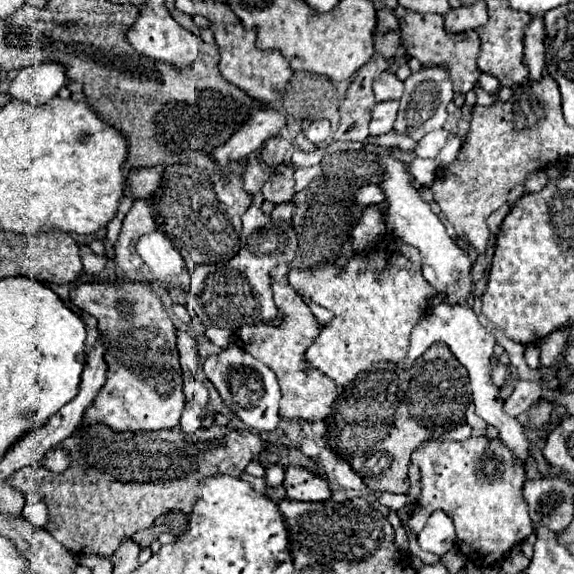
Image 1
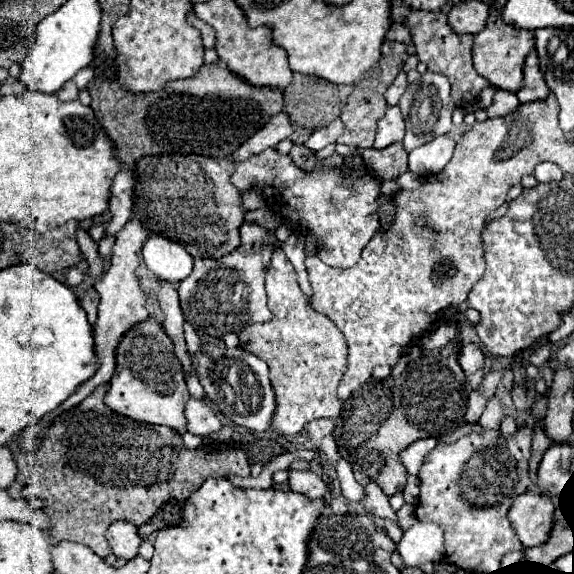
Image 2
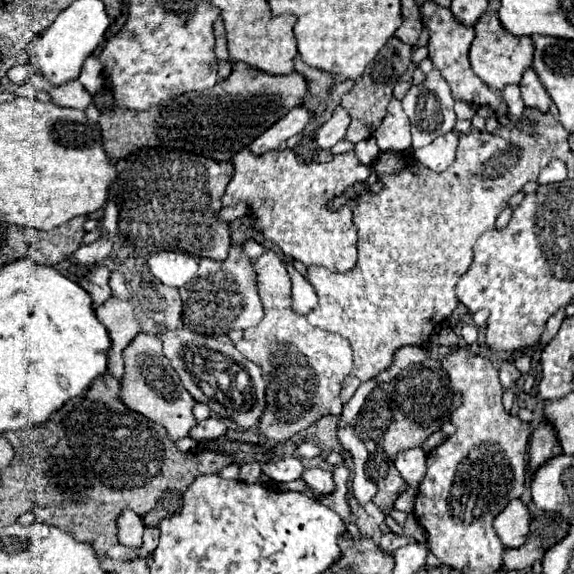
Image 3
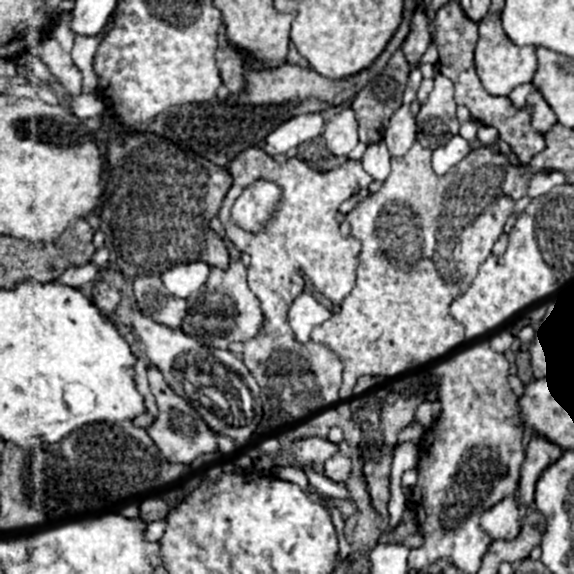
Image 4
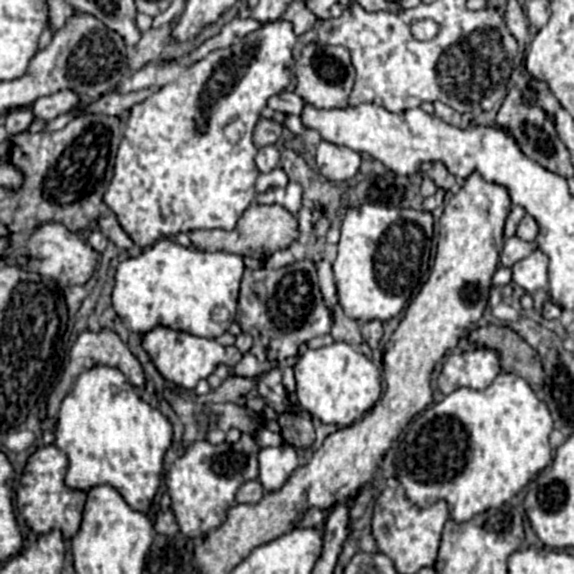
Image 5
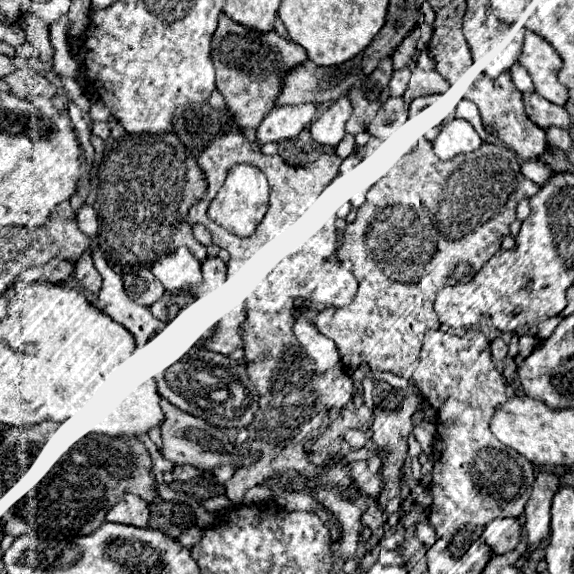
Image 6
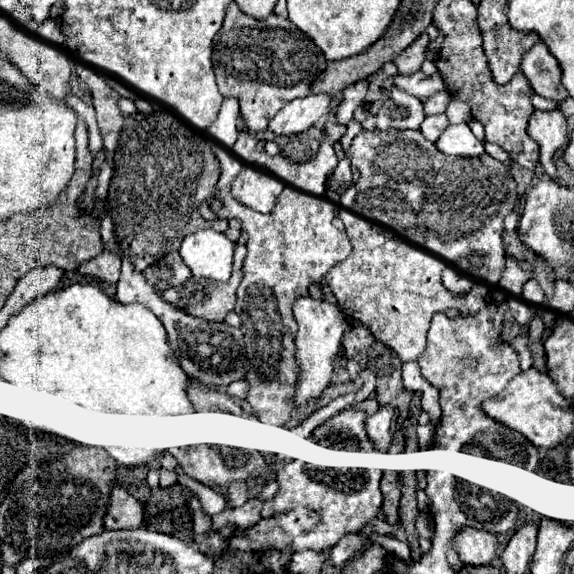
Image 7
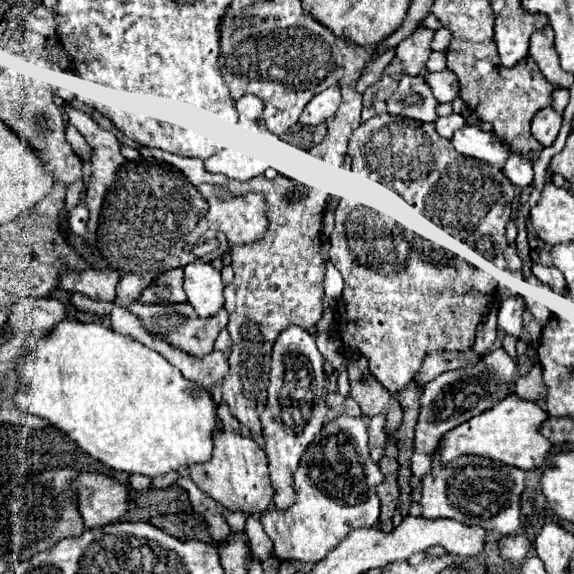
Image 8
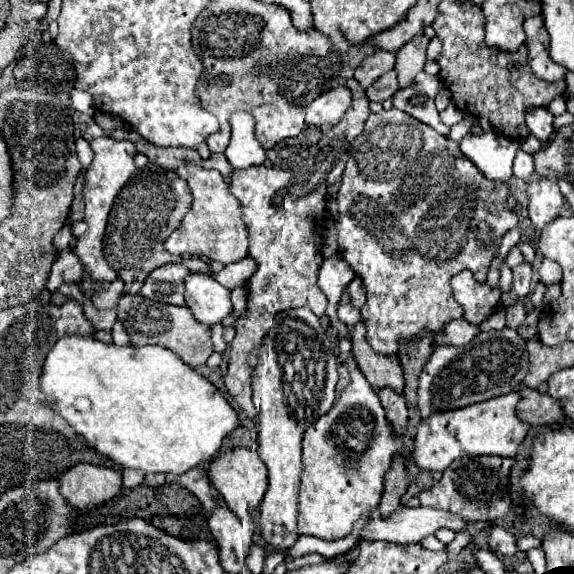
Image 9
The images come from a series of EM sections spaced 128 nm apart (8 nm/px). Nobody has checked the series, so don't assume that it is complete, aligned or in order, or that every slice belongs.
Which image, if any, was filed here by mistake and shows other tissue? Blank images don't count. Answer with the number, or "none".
5

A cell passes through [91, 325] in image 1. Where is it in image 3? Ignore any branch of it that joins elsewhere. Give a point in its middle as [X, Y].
[96, 283]

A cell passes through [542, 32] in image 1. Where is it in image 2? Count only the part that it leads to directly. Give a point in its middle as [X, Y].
[535, 89]

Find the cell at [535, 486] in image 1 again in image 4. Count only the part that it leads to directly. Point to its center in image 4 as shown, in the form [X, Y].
[503, 523]

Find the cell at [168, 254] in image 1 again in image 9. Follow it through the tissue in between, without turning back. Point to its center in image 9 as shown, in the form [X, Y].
[210, 302]

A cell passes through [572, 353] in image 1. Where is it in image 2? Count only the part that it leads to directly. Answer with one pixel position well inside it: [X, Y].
[562, 404]

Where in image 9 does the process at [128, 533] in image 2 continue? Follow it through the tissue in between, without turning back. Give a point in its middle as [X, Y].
[87, 487]

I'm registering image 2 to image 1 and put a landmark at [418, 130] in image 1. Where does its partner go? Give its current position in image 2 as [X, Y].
[420, 138]

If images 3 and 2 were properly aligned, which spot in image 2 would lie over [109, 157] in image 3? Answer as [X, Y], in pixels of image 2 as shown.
[106, 155]

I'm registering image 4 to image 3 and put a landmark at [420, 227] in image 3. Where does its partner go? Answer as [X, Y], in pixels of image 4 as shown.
[429, 237]

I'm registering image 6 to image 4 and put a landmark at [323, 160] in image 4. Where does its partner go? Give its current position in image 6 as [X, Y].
[305, 155]

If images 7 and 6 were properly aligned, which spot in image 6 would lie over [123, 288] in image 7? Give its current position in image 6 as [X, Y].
[104, 300]

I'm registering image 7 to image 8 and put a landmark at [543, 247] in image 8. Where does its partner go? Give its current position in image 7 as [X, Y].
[541, 251]

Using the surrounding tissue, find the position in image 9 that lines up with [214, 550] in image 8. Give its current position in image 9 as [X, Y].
[209, 546]

